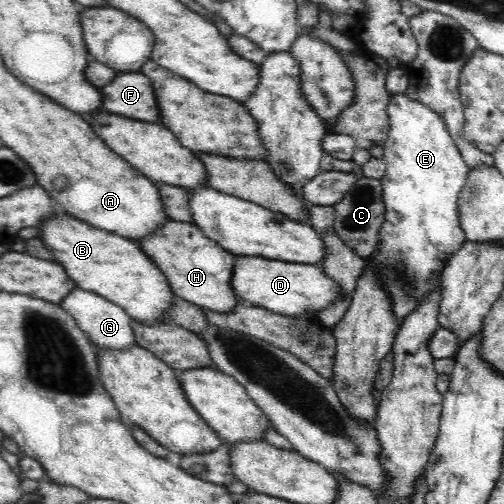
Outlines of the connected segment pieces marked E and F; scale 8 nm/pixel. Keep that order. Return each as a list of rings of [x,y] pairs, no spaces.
[[[405,93],[391,95],[387,104],[389,131],[381,160],[387,164],[381,179],[382,198],[386,208],[384,224],[378,232],[376,256],[365,262],[372,269],[382,289],[392,301],[392,311],[402,322],[436,288],[436,276],[441,274],[447,260],[462,246],[466,237],[460,226],[458,195],[466,182],[469,168],[448,132],[446,121],[418,100],[406,98]]]
[[[118,72],[110,84],[99,90],[104,111],[132,120],[161,124],[154,87],[146,74]]]

